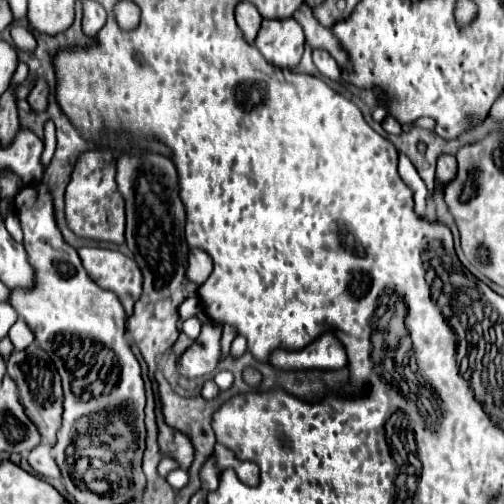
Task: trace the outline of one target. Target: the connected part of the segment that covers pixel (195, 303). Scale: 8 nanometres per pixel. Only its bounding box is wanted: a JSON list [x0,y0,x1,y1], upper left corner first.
[181,297,201,319]

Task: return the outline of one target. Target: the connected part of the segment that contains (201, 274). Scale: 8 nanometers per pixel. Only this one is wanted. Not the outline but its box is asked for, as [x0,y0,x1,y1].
[186,249,213,283]

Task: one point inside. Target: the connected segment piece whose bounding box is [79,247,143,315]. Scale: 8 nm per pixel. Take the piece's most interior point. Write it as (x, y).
(111, 270)

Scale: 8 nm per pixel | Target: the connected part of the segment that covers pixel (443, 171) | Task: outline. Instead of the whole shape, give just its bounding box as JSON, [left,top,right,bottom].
[437,155,457,185]

